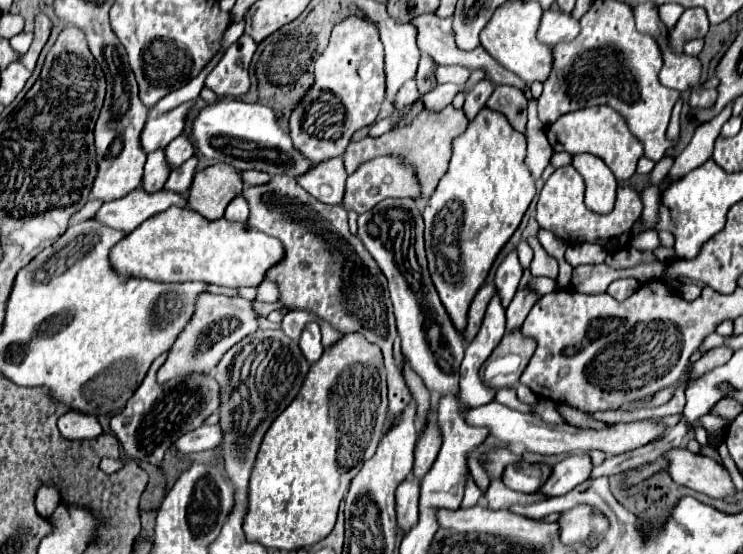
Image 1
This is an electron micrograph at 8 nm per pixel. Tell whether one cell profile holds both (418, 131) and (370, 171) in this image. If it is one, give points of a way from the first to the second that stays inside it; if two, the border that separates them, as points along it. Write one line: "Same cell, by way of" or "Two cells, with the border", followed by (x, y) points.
Two cells, with the border (349, 176), (366, 161), (376, 157), (390, 156), (399, 157), (403, 164), (412, 166), (415, 169), (415, 176), (419, 183)

